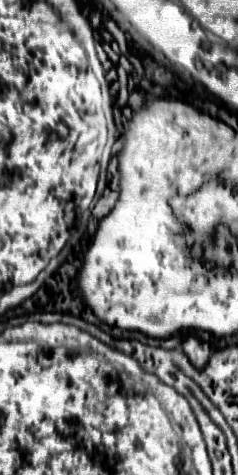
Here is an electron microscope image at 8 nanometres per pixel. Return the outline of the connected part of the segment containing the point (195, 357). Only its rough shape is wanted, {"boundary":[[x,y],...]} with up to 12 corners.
{"boundary":[[186,336],[182,350],[196,368],[204,368],[210,346]]}

